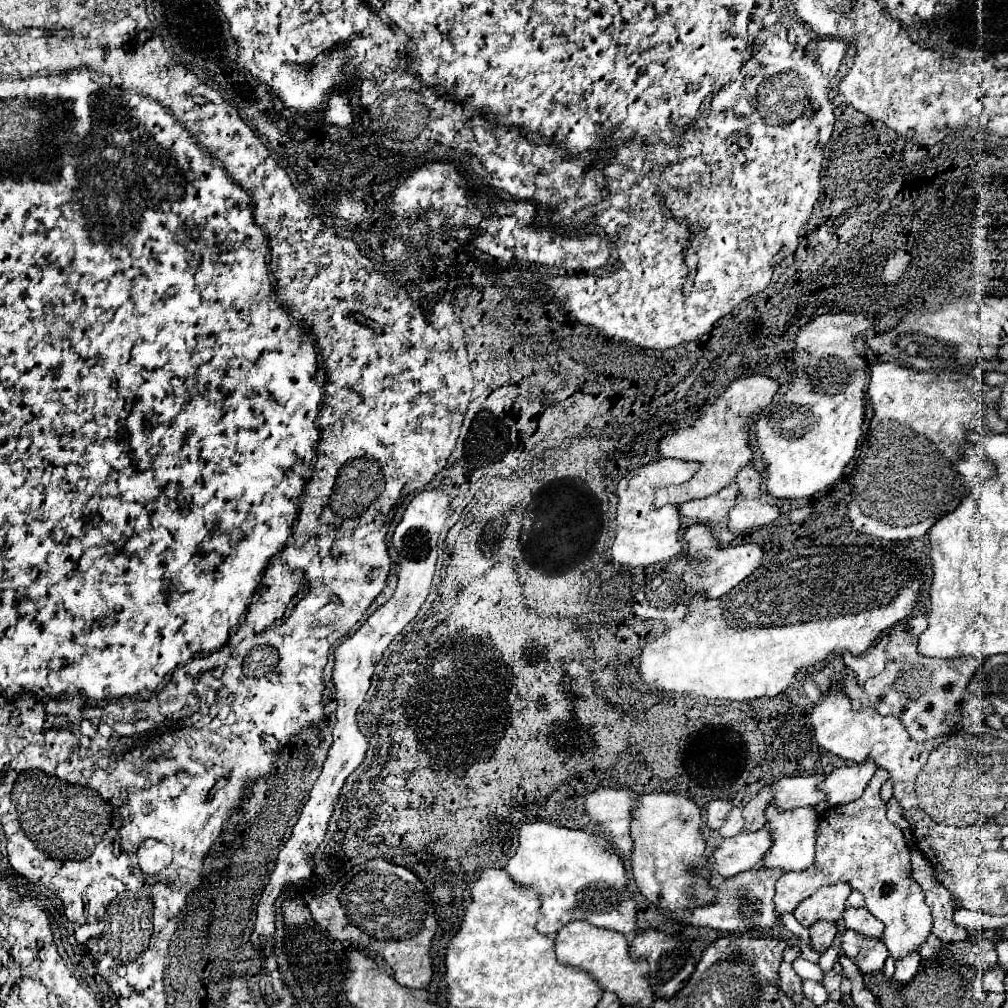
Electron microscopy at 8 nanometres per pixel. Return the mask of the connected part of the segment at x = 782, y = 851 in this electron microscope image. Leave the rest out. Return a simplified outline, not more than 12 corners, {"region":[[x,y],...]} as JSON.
{"region":[[766,809],[774,845],[764,869],[804,871],[814,863],[818,815]]}

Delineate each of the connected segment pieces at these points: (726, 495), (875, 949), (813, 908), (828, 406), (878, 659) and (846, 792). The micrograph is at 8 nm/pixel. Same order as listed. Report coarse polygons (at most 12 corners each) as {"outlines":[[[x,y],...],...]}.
{"outlines":[[[732,483],[710,497],[680,503],[682,517],[712,527],[726,539],[726,515],[738,489]],[[844,931],[842,951],[862,973],[884,967],[888,949],[880,939]],[[848,883],[822,887],[794,909],[804,927],[818,919],[838,923],[846,899]],[[852,313],[800,327],[794,379],[754,423],[774,499],[832,485],[868,385]],[[888,635],[862,655],[844,653],[860,683],[886,667]],[[870,759],[828,773],[818,789],[830,807],[864,793],[876,765]]]}

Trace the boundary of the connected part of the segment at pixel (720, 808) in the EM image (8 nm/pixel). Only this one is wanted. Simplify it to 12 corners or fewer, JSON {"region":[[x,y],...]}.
{"region":[[710,801],[706,807],[708,829],[720,829],[732,805]]}

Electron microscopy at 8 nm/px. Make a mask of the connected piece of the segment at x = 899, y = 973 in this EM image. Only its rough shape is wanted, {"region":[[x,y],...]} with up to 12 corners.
{"region":[[918,953],[896,959],[894,979],[910,981],[920,965]]}

